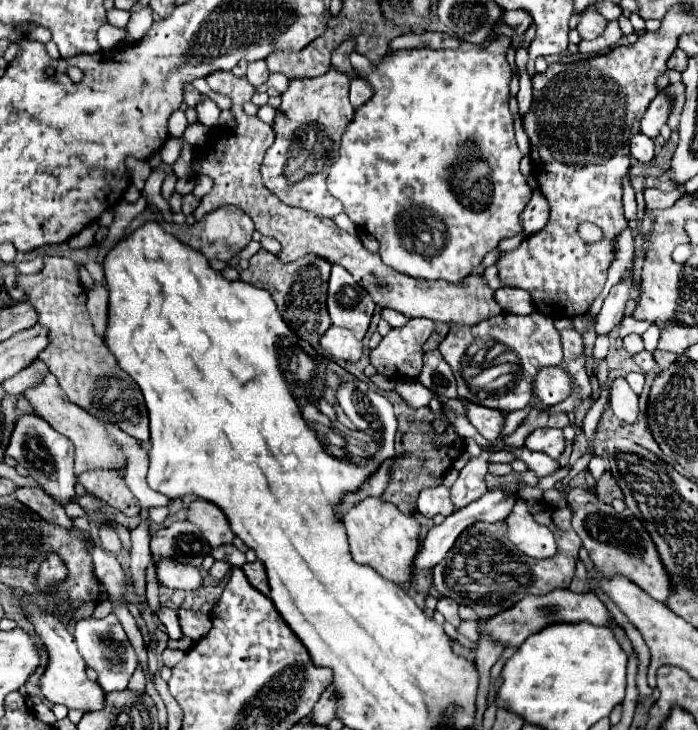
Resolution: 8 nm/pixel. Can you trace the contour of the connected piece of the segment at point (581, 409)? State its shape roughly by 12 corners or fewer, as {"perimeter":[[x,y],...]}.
{"perimeter":[[585,398],[575,406],[573,426],[581,428],[583,418],[593,406],[593,398]]}

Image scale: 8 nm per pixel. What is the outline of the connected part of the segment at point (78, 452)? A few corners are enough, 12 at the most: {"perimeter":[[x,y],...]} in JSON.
{"perimeter":[[53,374],[27,390],[37,414],[75,446],[75,476],[125,474],[105,424],[65,398]]}

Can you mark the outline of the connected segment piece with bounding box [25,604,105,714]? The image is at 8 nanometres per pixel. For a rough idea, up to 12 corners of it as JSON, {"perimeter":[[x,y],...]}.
{"perimeter":[[33,604],[25,614],[47,644],[43,696],[85,714],[105,708],[73,636]]}

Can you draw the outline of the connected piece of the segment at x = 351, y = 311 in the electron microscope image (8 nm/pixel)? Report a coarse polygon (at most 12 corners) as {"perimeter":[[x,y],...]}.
{"perimeter":[[335,264],[327,310],[335,326],[363,340],[375,306]]}

